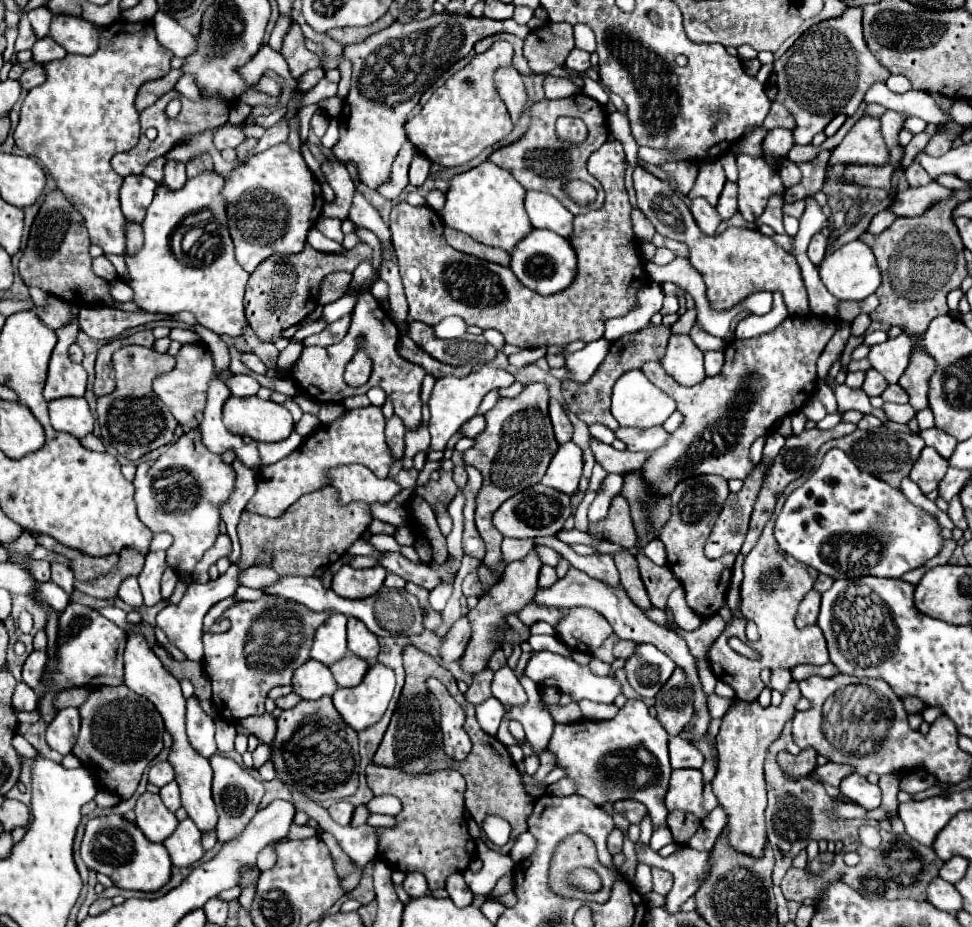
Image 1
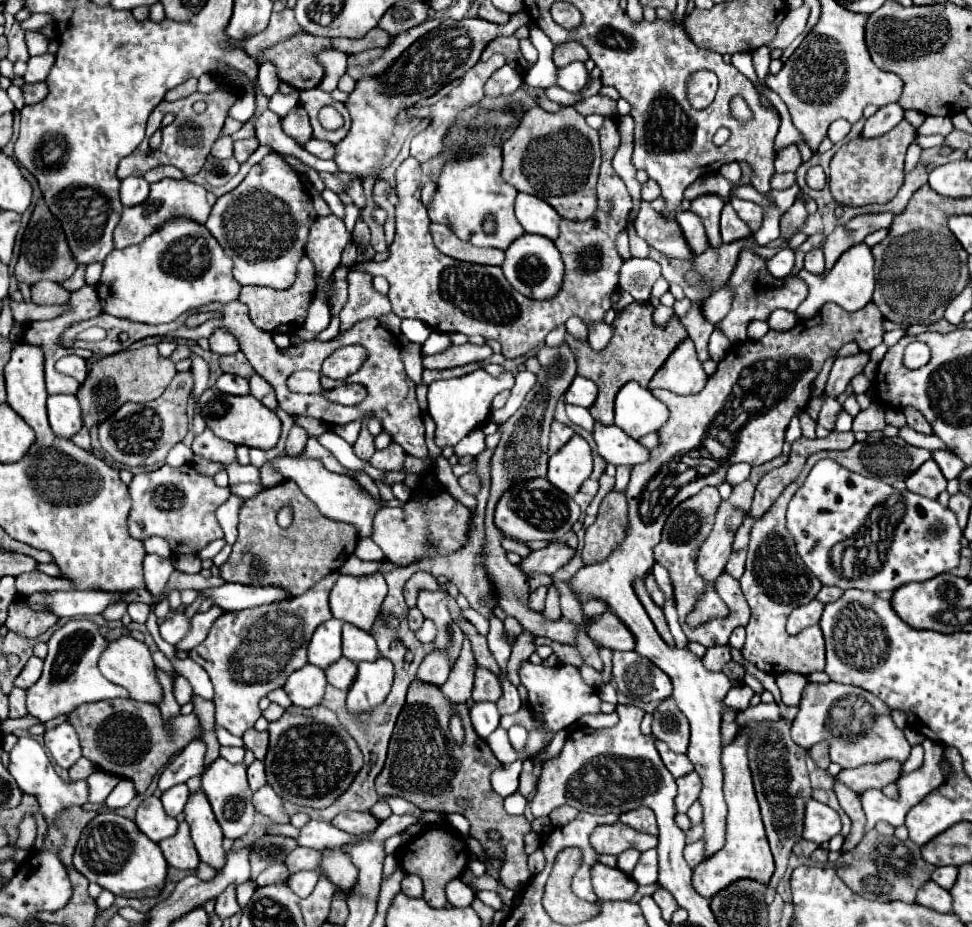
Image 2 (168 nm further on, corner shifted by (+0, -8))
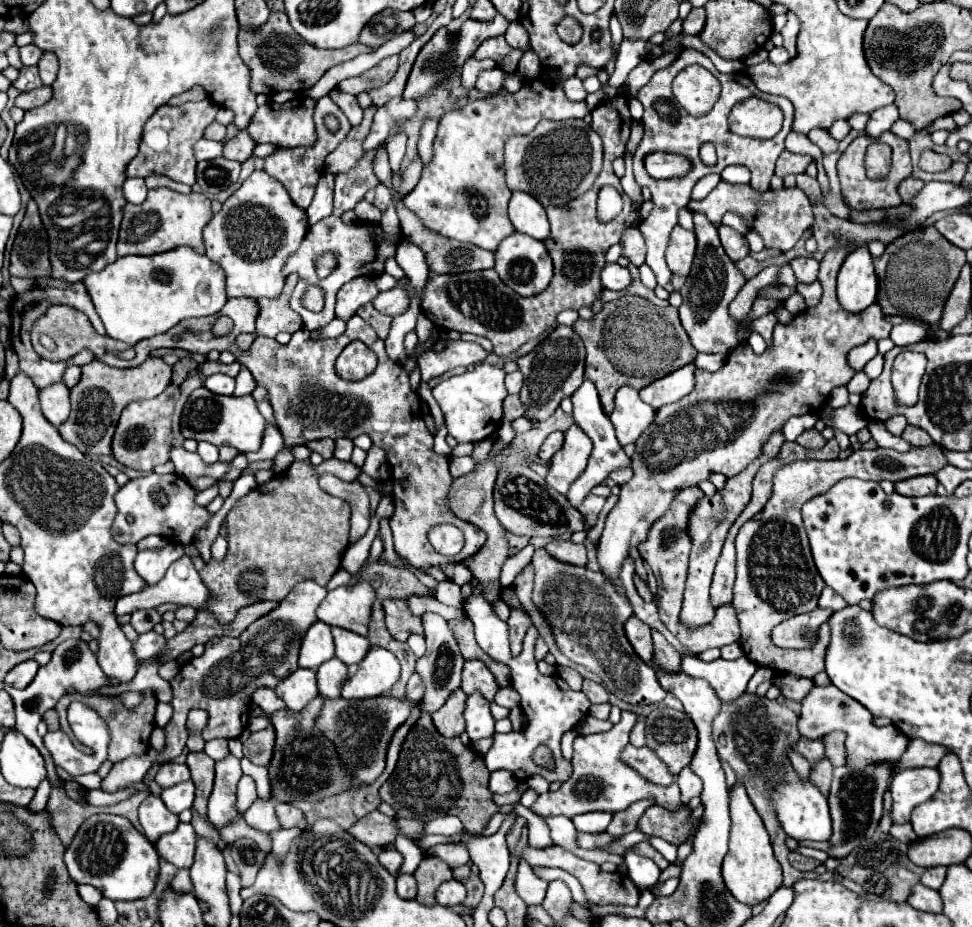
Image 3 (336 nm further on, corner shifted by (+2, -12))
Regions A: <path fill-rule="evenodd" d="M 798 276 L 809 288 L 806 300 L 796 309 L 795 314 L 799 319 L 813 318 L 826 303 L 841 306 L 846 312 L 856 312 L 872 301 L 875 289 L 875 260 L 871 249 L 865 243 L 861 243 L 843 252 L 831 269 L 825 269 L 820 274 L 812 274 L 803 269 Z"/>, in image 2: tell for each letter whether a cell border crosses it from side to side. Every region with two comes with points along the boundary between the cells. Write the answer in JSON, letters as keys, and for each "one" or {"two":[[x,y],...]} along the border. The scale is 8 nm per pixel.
{"A":"one"}

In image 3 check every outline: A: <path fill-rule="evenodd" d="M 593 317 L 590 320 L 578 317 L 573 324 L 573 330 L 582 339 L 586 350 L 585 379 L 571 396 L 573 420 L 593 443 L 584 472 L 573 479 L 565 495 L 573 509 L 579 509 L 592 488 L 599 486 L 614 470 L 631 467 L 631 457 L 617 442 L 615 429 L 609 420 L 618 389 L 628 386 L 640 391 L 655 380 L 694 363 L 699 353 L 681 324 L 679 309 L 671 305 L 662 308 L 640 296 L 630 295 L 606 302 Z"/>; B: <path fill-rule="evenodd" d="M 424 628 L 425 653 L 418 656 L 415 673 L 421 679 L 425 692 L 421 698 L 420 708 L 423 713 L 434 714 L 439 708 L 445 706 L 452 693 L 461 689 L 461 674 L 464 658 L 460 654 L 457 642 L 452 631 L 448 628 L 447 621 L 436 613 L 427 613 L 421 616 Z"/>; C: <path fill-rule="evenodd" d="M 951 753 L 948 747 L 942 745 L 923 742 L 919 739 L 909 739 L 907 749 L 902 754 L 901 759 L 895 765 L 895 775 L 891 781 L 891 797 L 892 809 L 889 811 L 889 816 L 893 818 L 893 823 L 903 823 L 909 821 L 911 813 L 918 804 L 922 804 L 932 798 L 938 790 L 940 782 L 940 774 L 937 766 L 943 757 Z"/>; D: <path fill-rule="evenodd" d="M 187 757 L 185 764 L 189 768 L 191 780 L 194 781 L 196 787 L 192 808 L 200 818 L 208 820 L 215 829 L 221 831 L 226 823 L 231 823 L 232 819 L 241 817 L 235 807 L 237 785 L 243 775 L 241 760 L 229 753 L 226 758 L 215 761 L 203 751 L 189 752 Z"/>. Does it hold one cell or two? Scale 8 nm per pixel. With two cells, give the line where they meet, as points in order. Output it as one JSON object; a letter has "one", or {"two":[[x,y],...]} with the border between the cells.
{"A":{"two":[[585,379],[588,379],[595,386],[601,407],[608,416]]},"B":"one","C":{"two":[[936,768],[917,766],[902,769],[895,773]]},"D":{"two":[[215,761],[213,785],[206,806],[206,814],[209,820]]}}

